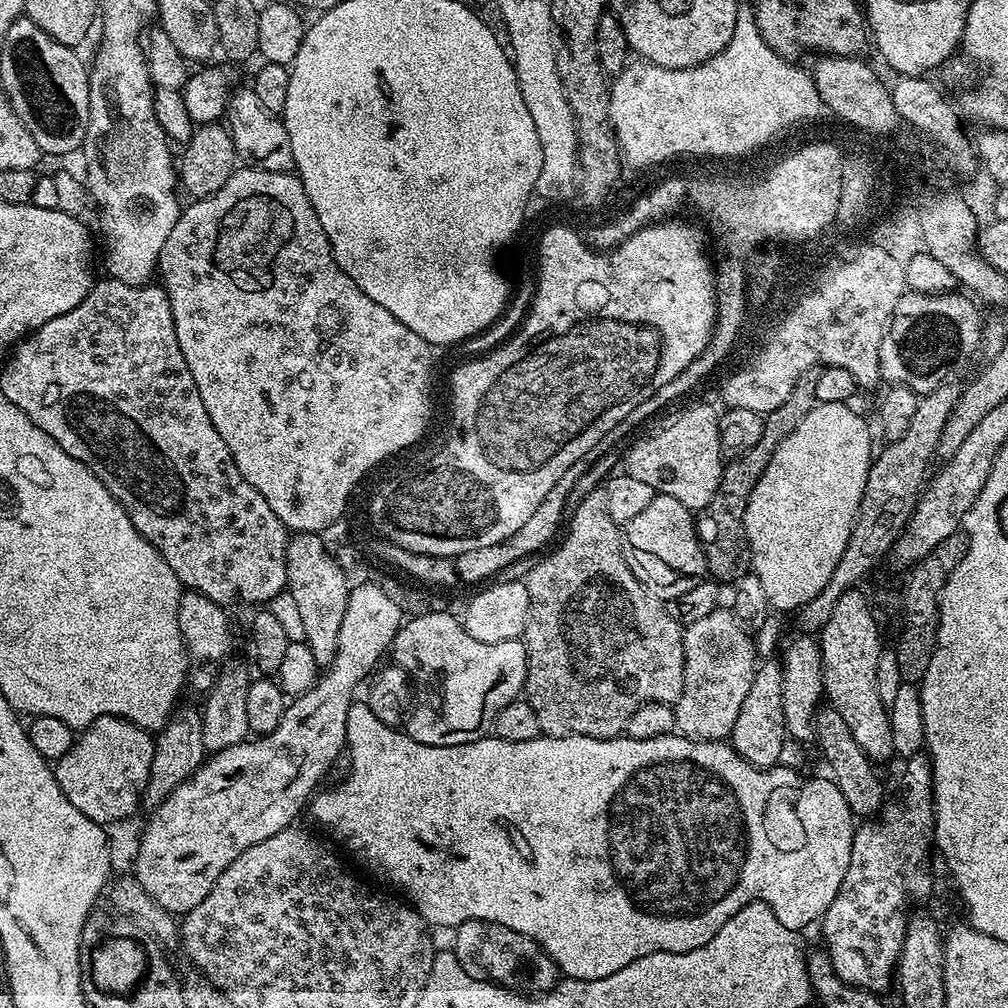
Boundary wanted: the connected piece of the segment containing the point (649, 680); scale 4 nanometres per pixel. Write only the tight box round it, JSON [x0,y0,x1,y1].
[522,486,684,740]

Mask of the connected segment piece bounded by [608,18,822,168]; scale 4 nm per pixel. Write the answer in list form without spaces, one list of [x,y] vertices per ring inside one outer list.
[[[737,19],[734,34],[721,52],[714,54],[710,59],[704,60],[700,64],[695,64],[693,68],[663,68],[657,64],[651,64],[649,60],[640,58],[629,63],[628,67],[621,72],[615,73],[608,93],[608,121],[612,123],[612,131],[616,137],[620,155],[627,163],[629,160],[636,168],[648,168],[651,164],[660,164],[663,160],[670,159],[675,152],[689,152],[692,156],[740,156],[743,152],[752,152],[755,148],[762,147],[767,140],[774,139],[783,128],[788,128],[791,124],[800,124],[803,120],[812,120],[819,112],[822,112],[820,95],[811,75],[805,69],[803,72],[796,65],[799,63],[770,50],[770,46],[766,46],[766,38],[762,38],[762,34],[758,30],[755,19],[747,19]]]

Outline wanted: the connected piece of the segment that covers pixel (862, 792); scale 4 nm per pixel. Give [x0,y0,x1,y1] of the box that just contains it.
[814,706,886,818]

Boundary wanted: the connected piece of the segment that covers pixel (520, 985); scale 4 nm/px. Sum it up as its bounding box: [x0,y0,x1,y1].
[456,920,558,994]

